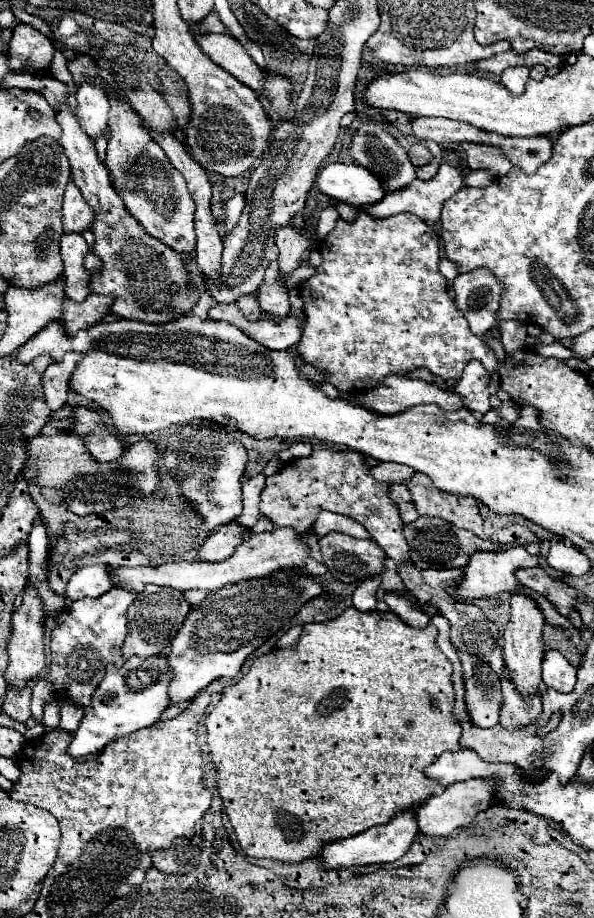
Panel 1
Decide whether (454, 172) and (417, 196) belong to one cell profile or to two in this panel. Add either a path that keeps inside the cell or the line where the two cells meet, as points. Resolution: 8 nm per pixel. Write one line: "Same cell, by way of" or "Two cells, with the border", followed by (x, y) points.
Same cell, by way of (429, 204)

